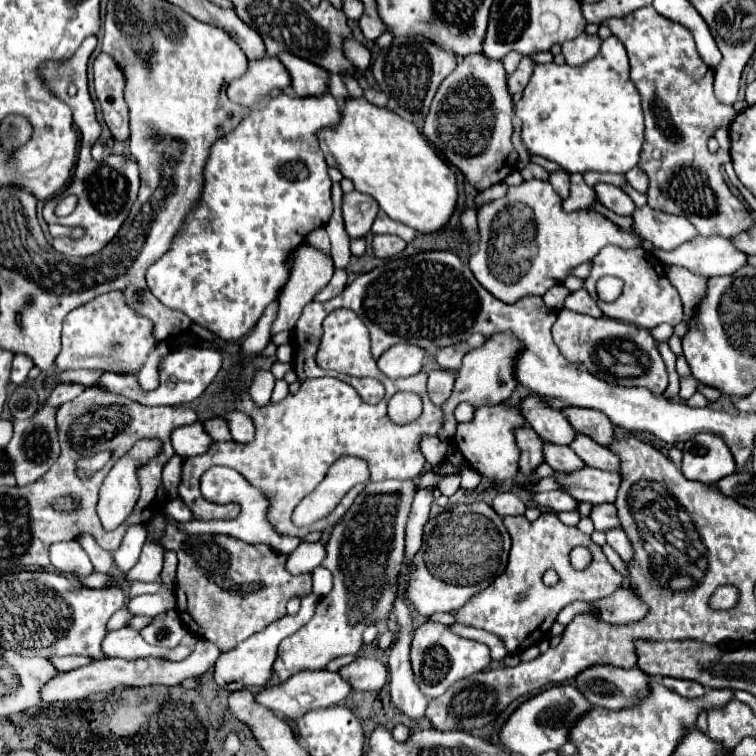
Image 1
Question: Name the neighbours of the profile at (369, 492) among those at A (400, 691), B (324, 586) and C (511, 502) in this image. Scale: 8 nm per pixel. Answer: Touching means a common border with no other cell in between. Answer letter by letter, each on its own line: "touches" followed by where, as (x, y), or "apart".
A: touches (394, 599)
B: touches (332, 580)
C: apart

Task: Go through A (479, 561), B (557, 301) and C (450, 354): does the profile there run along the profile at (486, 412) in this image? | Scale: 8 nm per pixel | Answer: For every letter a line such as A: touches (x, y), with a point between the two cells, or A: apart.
A: apart
B: apart
C: apart

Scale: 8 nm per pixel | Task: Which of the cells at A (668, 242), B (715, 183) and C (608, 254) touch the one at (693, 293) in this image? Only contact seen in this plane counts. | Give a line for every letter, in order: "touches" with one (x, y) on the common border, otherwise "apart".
A: apart
B: apart
C: touches (675, 289)

